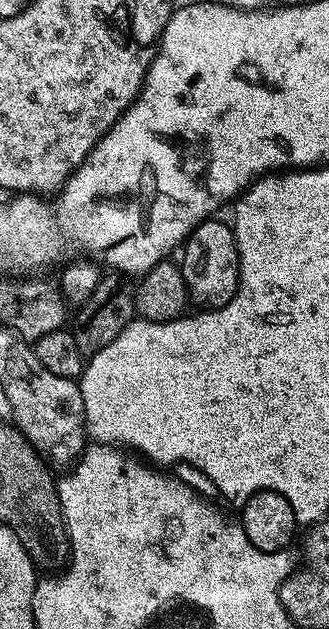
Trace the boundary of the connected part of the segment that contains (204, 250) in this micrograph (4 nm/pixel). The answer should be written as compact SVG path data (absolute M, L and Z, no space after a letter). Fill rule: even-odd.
M218 217L205 219L195 231L185 241L181 248L180 266L184 273L184 279L190 289L191 300L195 304L201 305L206 309L223 307L232 301L232 297L238 291L238 284L242 278L242 264L238 261L238 246L234 240L234 228L229 222L221 223Z

